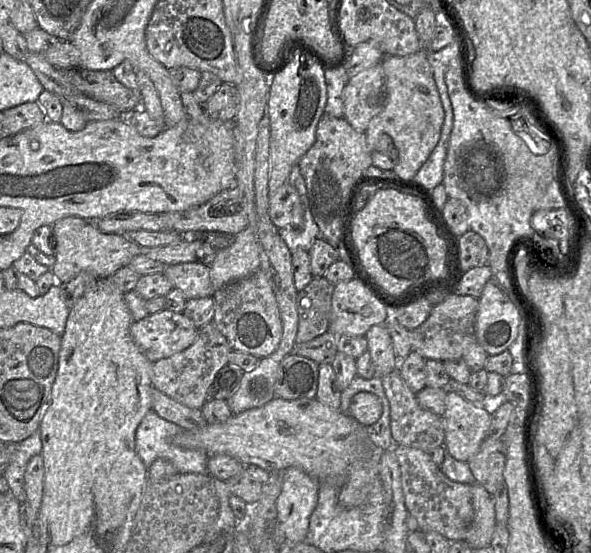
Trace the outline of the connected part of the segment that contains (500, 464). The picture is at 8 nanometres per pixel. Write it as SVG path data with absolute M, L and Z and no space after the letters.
M500 440L483 442L480 451L467 463L475 482L482 485L491 495L499 491L504 481L506 447Z

